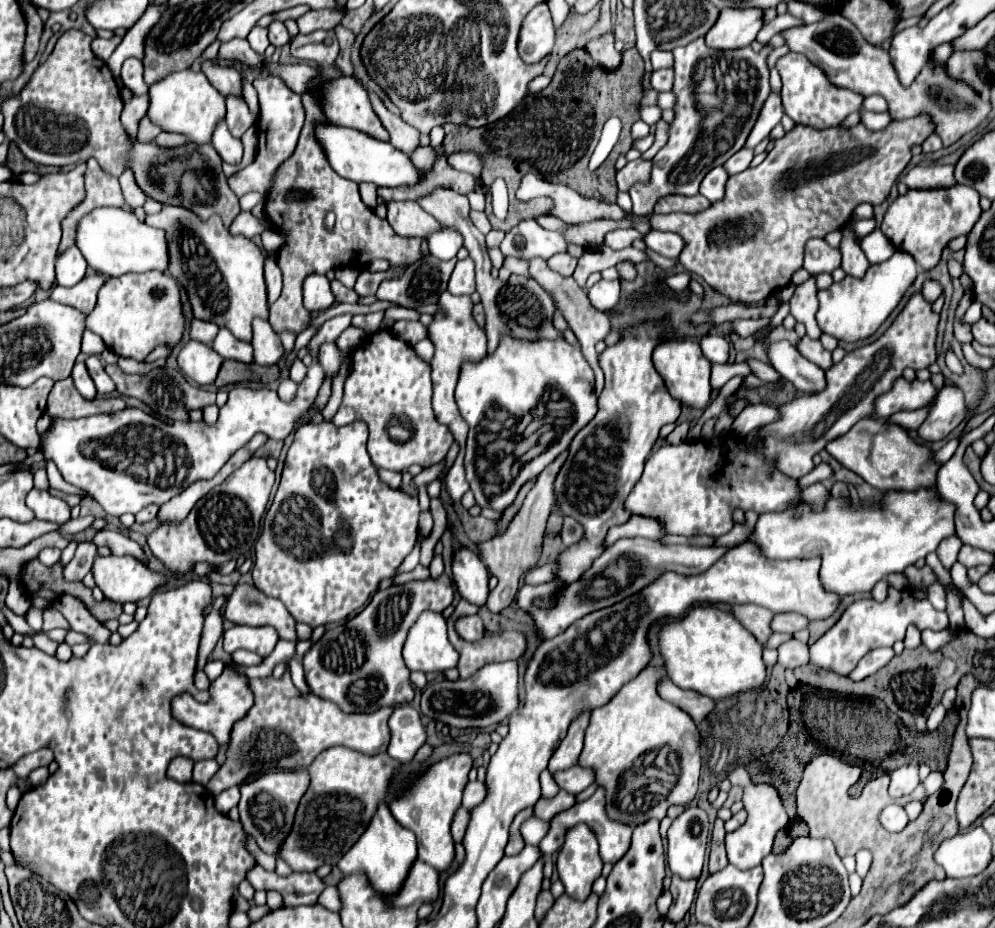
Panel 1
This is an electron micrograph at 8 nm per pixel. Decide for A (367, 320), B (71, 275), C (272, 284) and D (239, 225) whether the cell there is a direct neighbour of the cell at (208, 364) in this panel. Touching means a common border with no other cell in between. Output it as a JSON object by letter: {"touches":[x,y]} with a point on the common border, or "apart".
{"A":"apart","B":"apart","C":"apart","D":"apart"}

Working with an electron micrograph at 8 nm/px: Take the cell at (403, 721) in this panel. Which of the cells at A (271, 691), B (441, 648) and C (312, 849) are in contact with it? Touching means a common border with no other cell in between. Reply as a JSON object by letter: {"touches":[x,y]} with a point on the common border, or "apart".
{"A":{"touches":[388,729]},"B":"apart","C":{"touches":[392,757]}}

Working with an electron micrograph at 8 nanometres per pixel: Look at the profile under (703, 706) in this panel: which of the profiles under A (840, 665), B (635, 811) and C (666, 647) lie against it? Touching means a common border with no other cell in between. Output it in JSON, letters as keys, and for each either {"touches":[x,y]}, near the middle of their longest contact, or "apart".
{"A":"apart","B":{"touches":[671,702]},"C":{"touches":[689,689]}}

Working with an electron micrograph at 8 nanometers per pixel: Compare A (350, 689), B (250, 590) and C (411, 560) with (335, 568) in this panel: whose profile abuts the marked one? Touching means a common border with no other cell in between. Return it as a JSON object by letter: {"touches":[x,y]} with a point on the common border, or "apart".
{"A":{"touches":[353,614]},"B":{"touches":[277,599]},"C":{"touches":[407,554]}}

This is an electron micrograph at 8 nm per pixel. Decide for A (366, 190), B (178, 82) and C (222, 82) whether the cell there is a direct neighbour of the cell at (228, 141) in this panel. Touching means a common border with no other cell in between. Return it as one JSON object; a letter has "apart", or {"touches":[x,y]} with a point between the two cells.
{"A":"apart","B":{"touches":[214,128]},"C":"apart"}

